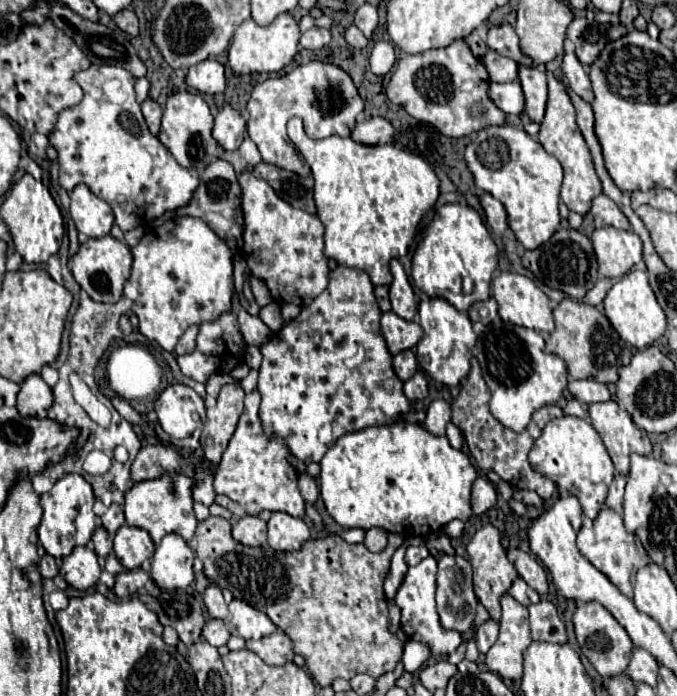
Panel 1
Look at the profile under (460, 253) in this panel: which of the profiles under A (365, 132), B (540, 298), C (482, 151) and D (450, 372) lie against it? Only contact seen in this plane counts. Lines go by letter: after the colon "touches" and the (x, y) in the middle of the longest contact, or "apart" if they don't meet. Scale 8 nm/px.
A: apart
B: touches (490, 284)
C: apart
D: touches (448, 302)

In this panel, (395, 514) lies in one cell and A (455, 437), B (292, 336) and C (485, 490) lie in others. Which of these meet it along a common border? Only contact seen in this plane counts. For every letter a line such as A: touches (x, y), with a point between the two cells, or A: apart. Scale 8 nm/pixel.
A: touches (451, 444)
B: touches (365, 428)
C: touches (470, 495)

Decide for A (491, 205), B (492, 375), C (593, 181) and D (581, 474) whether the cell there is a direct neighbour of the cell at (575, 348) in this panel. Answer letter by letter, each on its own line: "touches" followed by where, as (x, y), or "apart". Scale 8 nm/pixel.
A: apart
B: touches (556, 355)
C: apart
D: apart

